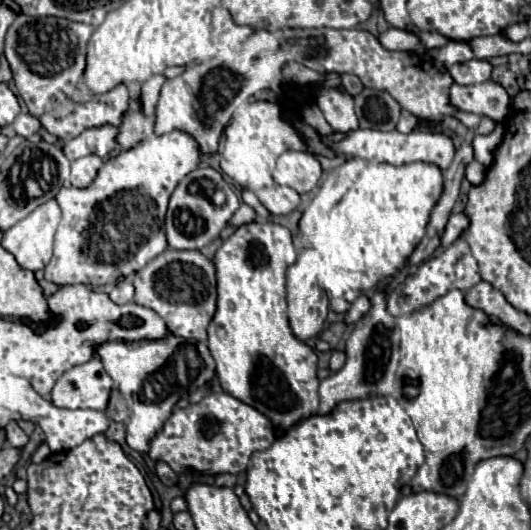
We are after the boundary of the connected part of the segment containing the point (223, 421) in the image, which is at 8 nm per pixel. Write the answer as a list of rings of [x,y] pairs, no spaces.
[[[212,384],[210,391],[200,403],[176,409],[162,429],[150,439],[148,455],[154,463],[168,463],[176,473],[198,473],[198,475],[218,475],[218,473],[242,473],[248,467],[250,455],[254,451],[264,451],[274,441],[272,423],[254,407],[234,399],[228,393],[218,393],[219,384]]]

